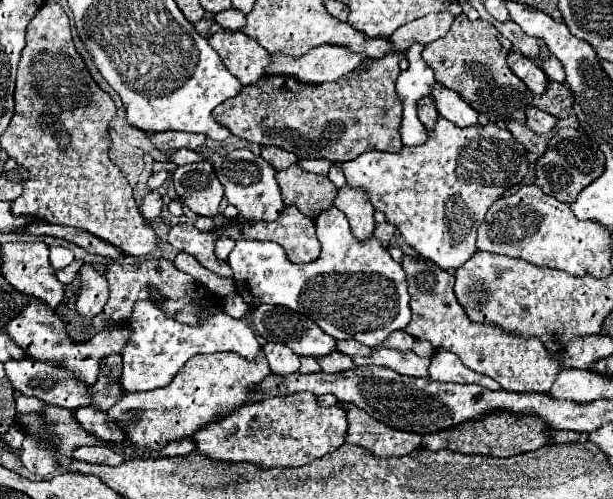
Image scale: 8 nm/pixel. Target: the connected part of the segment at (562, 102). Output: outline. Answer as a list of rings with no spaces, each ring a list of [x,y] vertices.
[[[550,81],[546,93],[534,95],[534,99],[532,99],[534,107],[538,107],[558,119],[564,119],[570,115],[572,103],[574,103],[574,97],[572,97],[572,91],[568,89],[568,85],[556,83],[556,81]]]

